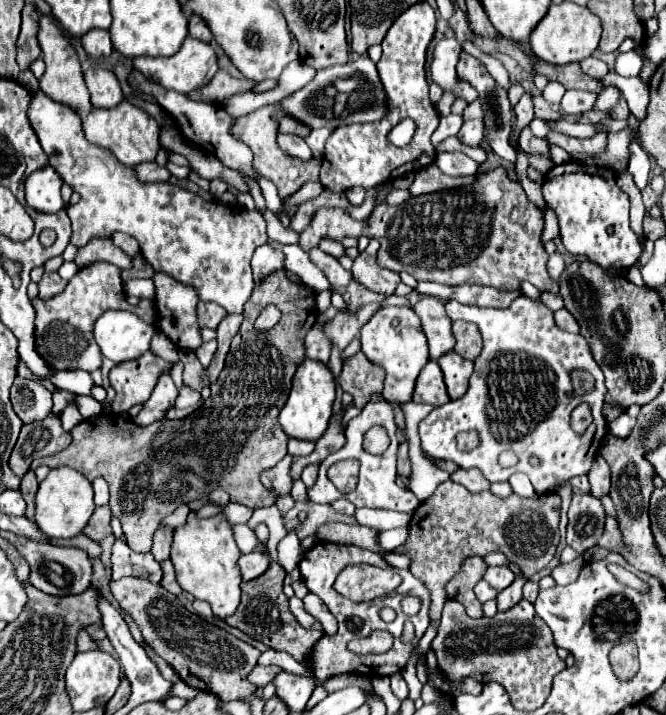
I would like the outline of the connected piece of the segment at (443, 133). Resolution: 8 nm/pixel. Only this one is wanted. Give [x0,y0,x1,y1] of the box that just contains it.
[433,114,463,142]

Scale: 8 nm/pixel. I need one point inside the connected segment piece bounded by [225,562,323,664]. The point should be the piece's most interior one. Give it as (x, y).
(264, 615)

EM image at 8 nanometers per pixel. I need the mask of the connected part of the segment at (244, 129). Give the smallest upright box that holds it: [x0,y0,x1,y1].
[235,104,321,198]

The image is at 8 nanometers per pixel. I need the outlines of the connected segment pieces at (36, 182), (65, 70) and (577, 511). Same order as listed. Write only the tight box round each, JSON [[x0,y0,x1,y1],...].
[[25,166,65,214],[37,14,91,116],[567,494,605,552]]

